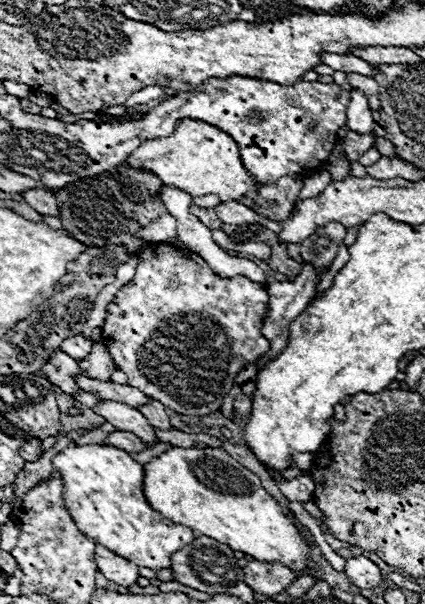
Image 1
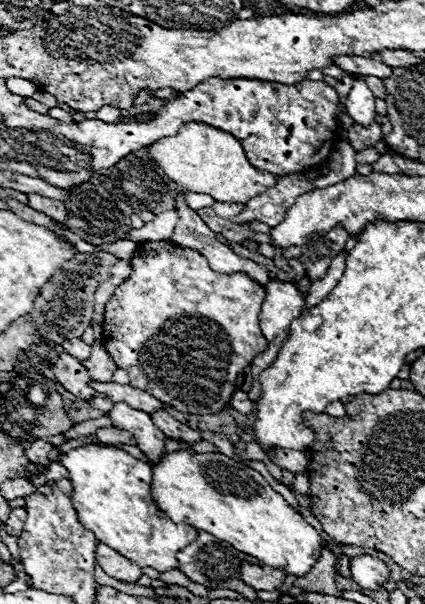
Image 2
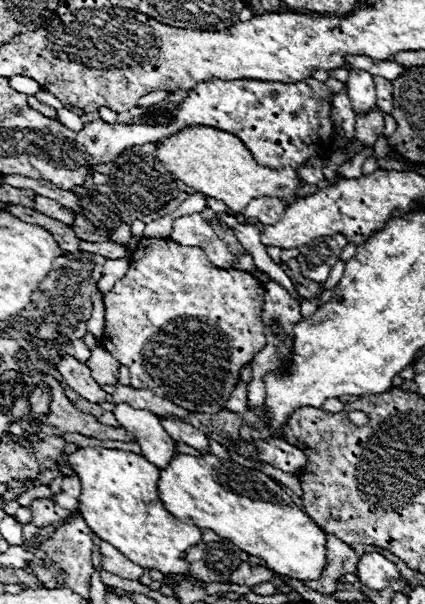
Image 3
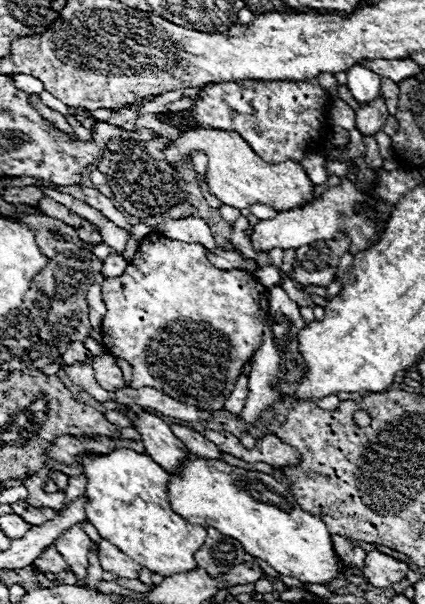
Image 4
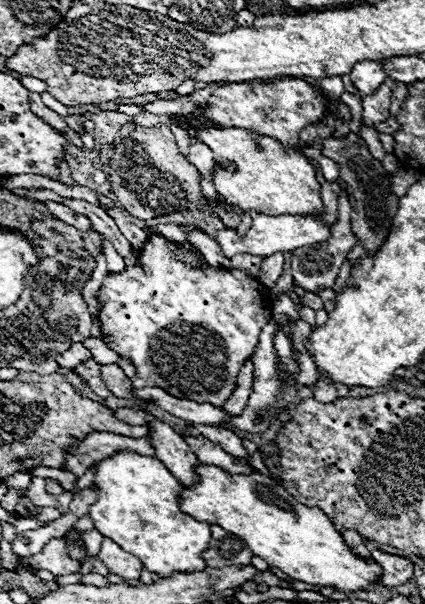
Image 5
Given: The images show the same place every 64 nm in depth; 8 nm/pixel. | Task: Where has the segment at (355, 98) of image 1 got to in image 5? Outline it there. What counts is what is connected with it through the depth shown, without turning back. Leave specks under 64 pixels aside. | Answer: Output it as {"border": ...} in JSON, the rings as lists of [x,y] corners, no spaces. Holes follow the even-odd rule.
{"border":[[[358,62],[352,72],[348,74],[354,88],[358,90],[360,98],[368,96],[368,94],[374,94],[376,88],[384,82],[384,72],[382,72],[382,66],[380,62]]]}

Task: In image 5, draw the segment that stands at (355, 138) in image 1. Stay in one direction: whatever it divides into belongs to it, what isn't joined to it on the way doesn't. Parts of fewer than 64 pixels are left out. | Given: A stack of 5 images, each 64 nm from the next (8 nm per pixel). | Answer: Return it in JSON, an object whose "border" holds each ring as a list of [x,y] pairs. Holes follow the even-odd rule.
{"border":[[[386,78],[384,84],[368,98],[362,98],[362,124],[376,128],[380,122],[390,118],[390,92],[392,92],[394,80]]]}

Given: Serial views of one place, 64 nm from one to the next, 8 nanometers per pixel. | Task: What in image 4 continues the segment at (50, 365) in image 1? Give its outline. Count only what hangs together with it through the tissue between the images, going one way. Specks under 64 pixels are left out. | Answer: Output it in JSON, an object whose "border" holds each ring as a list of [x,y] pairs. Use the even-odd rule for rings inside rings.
{"border":[[[74,362],[70,366],[62,366],[62,370],[66,372],[66,376],[72,380],[72,384],[80,386],[86,394],[90,394],[94,400],[98,402],[106,402],[110,400],[110,392],[106,392],[94,378],[94,370],[90,364],[84,362]]]}

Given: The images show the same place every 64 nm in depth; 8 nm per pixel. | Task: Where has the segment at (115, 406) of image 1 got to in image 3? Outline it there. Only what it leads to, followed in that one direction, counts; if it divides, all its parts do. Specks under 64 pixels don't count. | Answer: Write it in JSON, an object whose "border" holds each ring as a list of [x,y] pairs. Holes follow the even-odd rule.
{"border":[[[118,404],[114,408],[114,416],[118,424],[124,426],[124,430],[132,430],[142,448],[142,456],[148,462],[156,464],[158,468],[164,468],[176,454],[176,442],[166,434],[166,430],[158,422],[158,416],[154,416],[152,412],[136,410],[128,404]]]}

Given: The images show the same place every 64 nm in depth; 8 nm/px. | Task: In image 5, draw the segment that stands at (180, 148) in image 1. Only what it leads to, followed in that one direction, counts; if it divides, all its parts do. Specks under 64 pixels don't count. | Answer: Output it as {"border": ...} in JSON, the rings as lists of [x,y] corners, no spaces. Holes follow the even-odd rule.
{"border":[[[204,128],[196,132],[196,138],[200,142],[204,142],[212,152],[214,152],[214,164],[218,162],[234,162],[236,170],[228,170],[228,168],[216,168],[212,174],[212,182],[216,190],[222,190],[222,196],[244,210],[241,215],[241,222],[236,228],[239,236],[244,236],[252,225],[252,218],[246,210],[254,210],[254,212],[266,212],[266,214],[322,214],[324,206],[320,200],[320,184],[316,182],[314,176],[314,168],[308,164],[308,160],[304,158],[302,152],[284,152],[282,146],[274,140],[274,138],[260,138],[260,148],[256,148],[252,136],[248,130],[242,128]]]}

